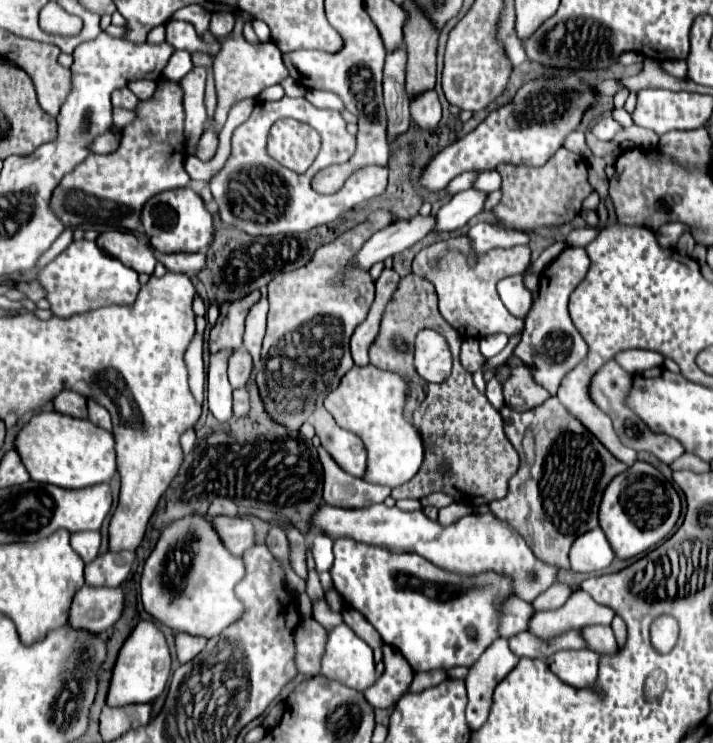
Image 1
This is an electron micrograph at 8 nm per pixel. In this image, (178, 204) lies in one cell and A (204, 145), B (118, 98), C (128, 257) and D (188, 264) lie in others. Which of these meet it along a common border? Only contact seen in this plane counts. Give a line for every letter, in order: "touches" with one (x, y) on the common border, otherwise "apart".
A: apart
B: apart
C: touches (150, 245)
D: touches (180, 252)

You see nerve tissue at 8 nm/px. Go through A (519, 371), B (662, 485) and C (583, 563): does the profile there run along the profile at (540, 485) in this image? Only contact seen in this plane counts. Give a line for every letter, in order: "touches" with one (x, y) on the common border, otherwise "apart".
A: touches (526, 410)
B: touches (603, 493)
C: touches (573, 541)

